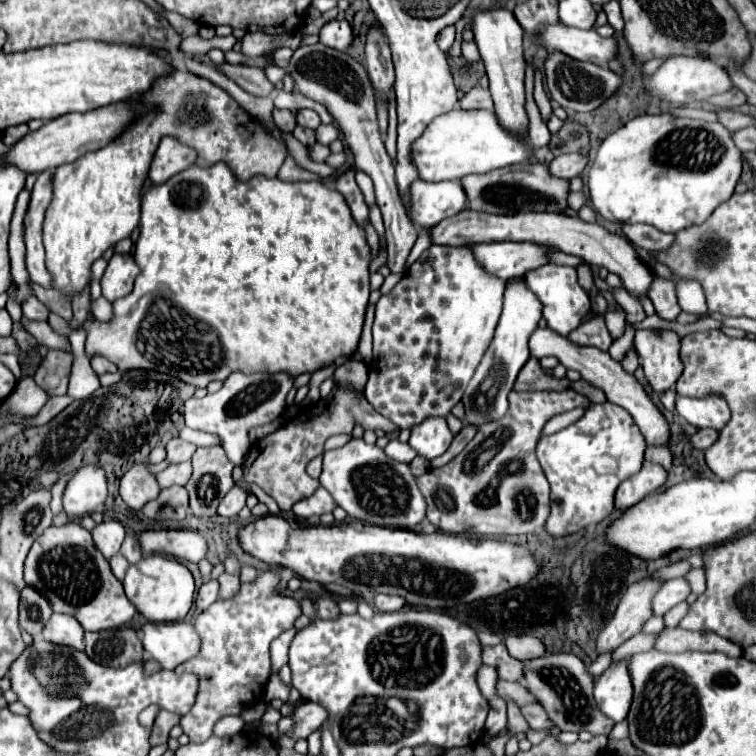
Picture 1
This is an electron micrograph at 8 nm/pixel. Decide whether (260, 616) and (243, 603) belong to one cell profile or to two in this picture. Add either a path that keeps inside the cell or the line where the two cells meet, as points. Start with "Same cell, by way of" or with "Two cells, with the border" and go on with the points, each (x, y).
Same cell, by way of (253, 609)

